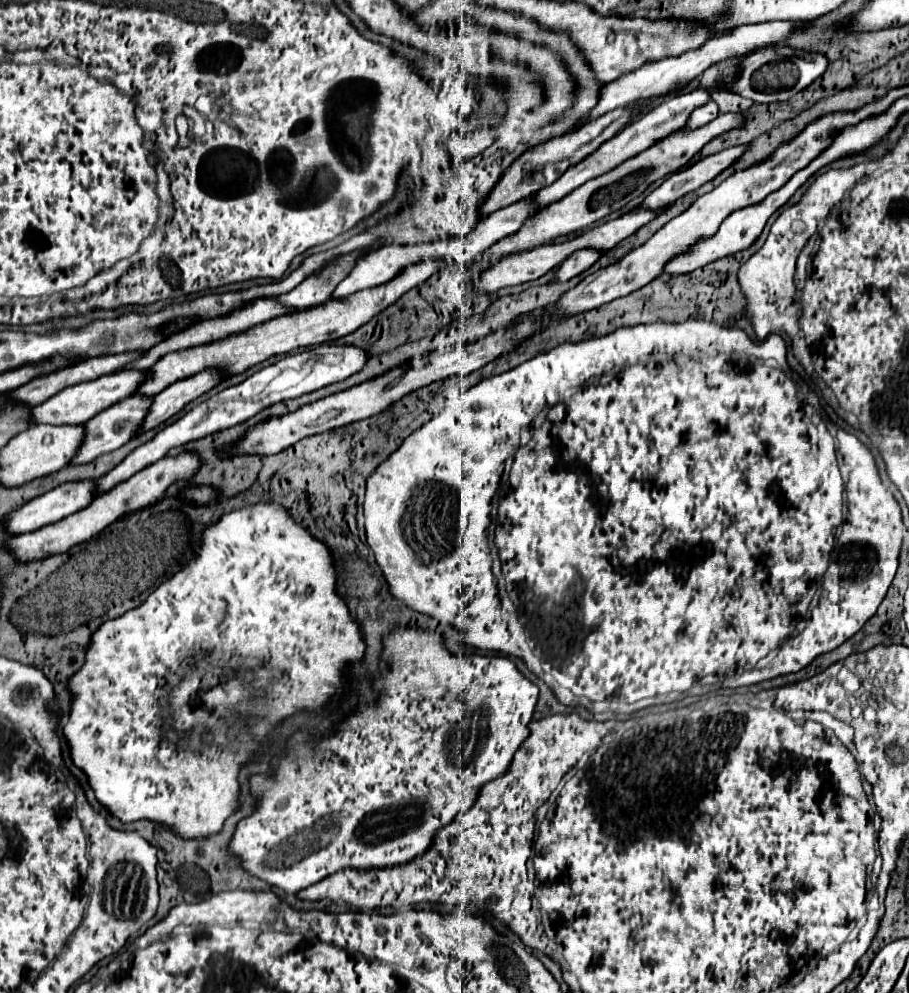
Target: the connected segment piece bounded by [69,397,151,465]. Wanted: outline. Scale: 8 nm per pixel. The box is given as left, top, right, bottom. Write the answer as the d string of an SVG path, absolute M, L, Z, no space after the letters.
M127 397L111 407L107 407L105 411L101 411L99 415L95 415L95 419L89 419L83 429L83 441L81 441L81 447L77 449L77 453L73 455L71 463L69 465L85 465L85 463L91 463L95 457L103 455L103 453L111 453L115 449L119 449L121 445L125 445L129 439L133 439L139 423L143 421L143 415L147 413L147 407L151 405L151 399L135 399L135 397Z

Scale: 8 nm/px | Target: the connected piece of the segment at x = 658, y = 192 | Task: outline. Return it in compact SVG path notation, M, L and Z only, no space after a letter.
M737 145L731 149L725 149L721 153L715 153L711 157L705 157L683 171L677 171L675 175L667 177L641 205L643 207L665 207L675 203L679 197L699 189L707 181L715 179L721 171L731 167L735 161L741 159L741 155L747 151L747 145Z

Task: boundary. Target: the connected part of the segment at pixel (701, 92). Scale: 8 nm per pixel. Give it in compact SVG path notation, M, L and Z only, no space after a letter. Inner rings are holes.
M699 87L699 89L691 91L691 93L681 93L681 95L677 95L677 97L671 97L671 99L667 99L667 101L663 101L661 105L657 105L655 109L651 109L649 113L641 115L637 121L633 121L631 125L627 125L627 127L625 127L621 133L617 133L613 139L609 139L607 143L603 143L603 147L599 147L599 151L595 151L595 155L589 155L583 163L577 163L575 167L571 167L571 171L565 171L565 175L559 177L551 187L545 187L545 189L537 191L537 193L535 193L535 201L537 201L539 205L555 203L555 201L563 199L563 195L567 195L567 193L571 193L573 189L577 189L579 185L587 183L589 179L595 179L595 177L599 177L599 175L603 175L603 173L615 169L615 167L621 165L623 161L627 161L627 159L639 155L641 151L649 149L649 147L655 145L657 141L665 139L667 135L671 135L671 133L683 129L685 123L687 123L687 119L689 119L689 115L691 115L697 107L703 107L709 99L711 99L709 91L703 89L703 87Z

